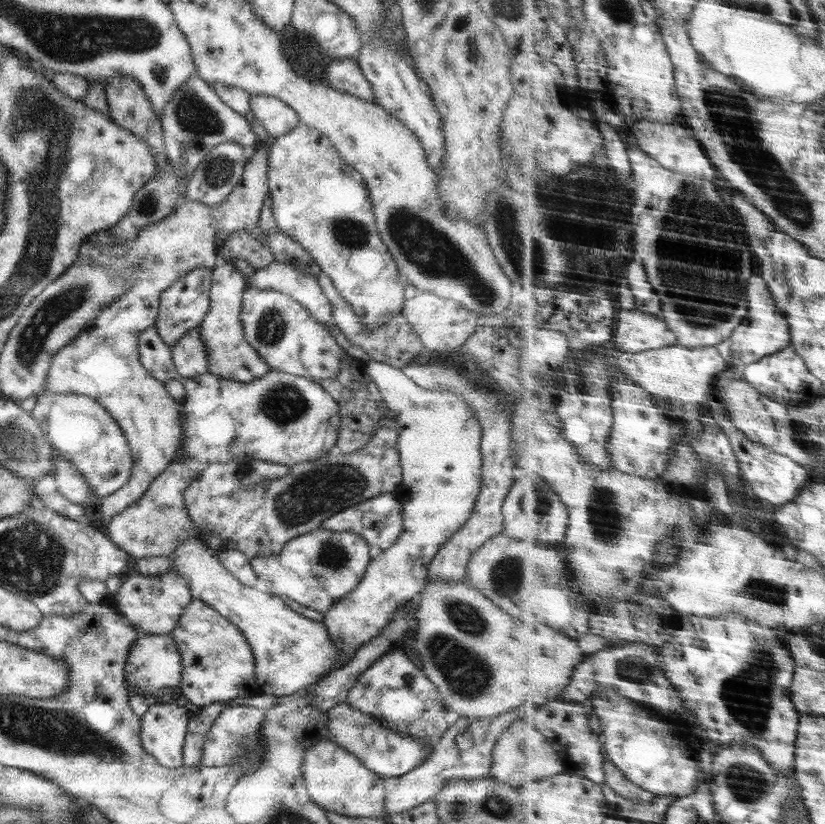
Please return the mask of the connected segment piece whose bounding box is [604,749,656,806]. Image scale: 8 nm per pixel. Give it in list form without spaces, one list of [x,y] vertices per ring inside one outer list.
[[[606,749],[604,753],[606,753],[606,764],[604,764],[604,769],[606,769],[606,783],[610,787],[636,804],[648,806],[648,804],[652,804],[656,800],[656,795],[653,792],[642,788],[633,780],[630,780],[627,774],[610,760]]]

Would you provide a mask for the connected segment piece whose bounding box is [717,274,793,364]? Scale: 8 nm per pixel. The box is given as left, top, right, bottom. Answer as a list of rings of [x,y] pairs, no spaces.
[[[756,274],[754,280],[750,282],[749,299],[750,320],[746,319],[742,323],[742,328],[737,328],[729,339],[717,346],[730,364],[755,364],[768,356],[782,352],[788,346],[793,346],[793,336],[790,334],[792,323],[788,320],[787,314],[777,305],[777,299],[772,296],[768,282],[760,274]]]

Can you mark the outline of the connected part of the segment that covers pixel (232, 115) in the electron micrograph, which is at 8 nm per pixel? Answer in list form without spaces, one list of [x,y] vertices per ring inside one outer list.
[[[197,74],[188,78],[171,95],[171,100],[163,112],[163,116],[159,119],[164,136],[164,148],[166,148],[165,156],[178,171],[186,173],[184,181],[189,180],[194,169],[214,146],[222,143],[236,143],[254,150],[262,142],[254,133],[250,122],[224,104],[210,83]]]

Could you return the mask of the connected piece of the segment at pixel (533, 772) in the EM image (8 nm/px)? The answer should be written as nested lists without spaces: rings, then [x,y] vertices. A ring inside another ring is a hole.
[[[518,717],[512,721],[512,726],[502,732],[495,742],[492,750],[492,768],[488,777],[496,778],[513,788],[527,785],[529,782],[536,784],[539,780],[571,772],[570,765],[563,753],[554,748],[550,743],[549,735]]]

